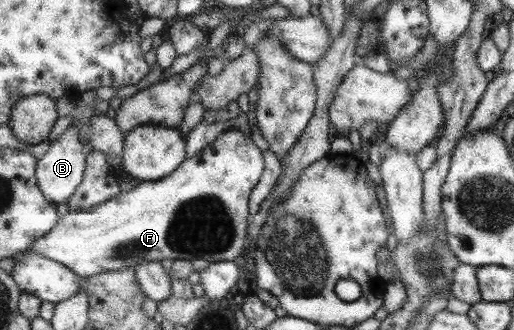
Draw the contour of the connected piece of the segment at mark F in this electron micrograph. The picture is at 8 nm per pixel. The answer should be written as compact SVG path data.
M227 129L195 156L168 177L158 181L140 182L129 192L122 192L109 202L89 210L72 210L64 214L58 225L44 235L26 252L45 256L73 269L84 279L101 272L135 268L145 261L162 259L237 261L248 244L250 223L250 196L265 173L265 155L252 137L236 129Z

